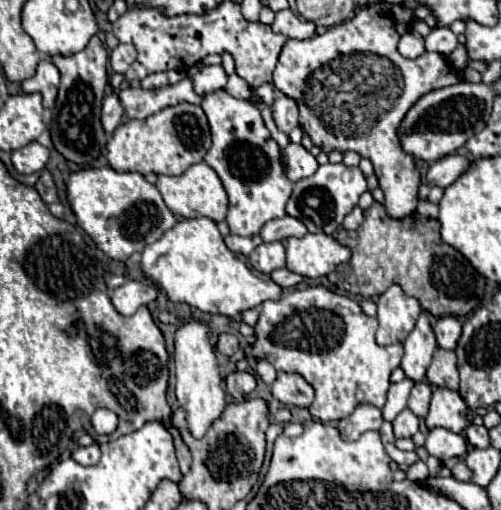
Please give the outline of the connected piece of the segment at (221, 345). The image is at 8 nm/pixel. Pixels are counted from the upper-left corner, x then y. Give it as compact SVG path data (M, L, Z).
M221 333L219 335L219 343L217 343L217 351L223 355L235 355L239 351L239 339L233 333Z

